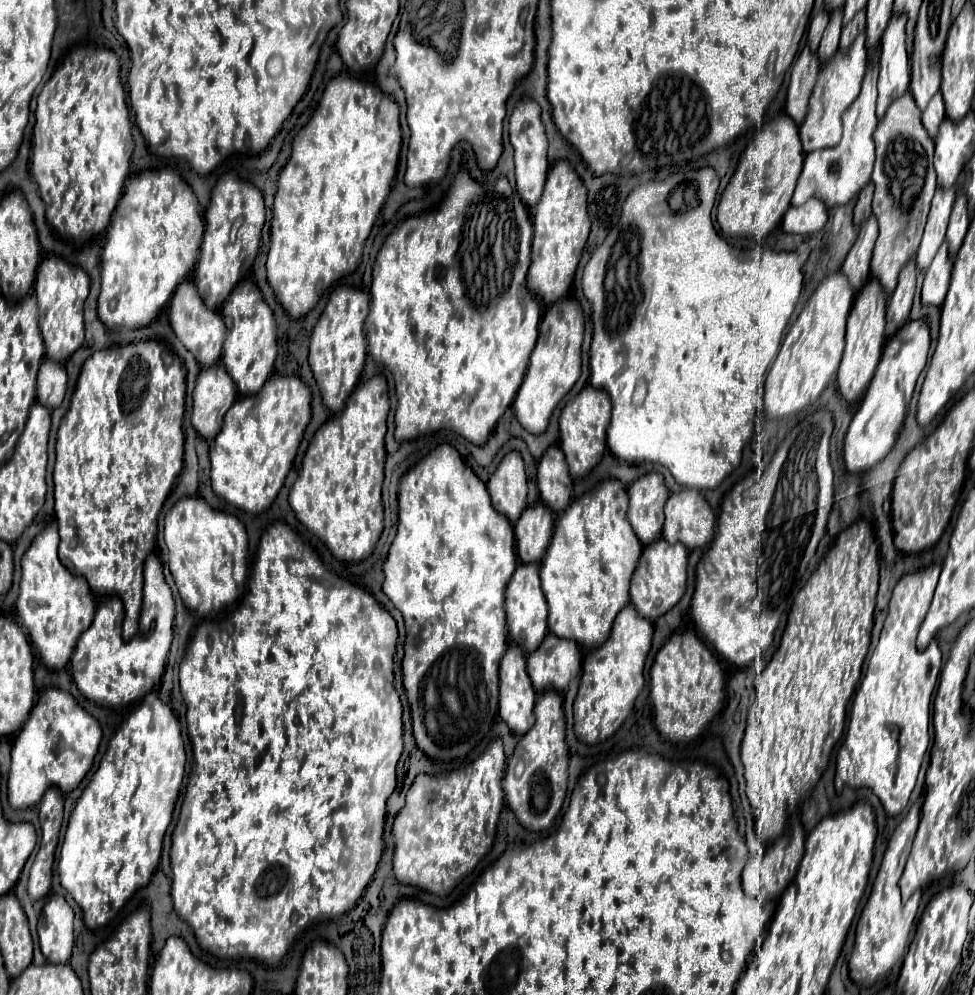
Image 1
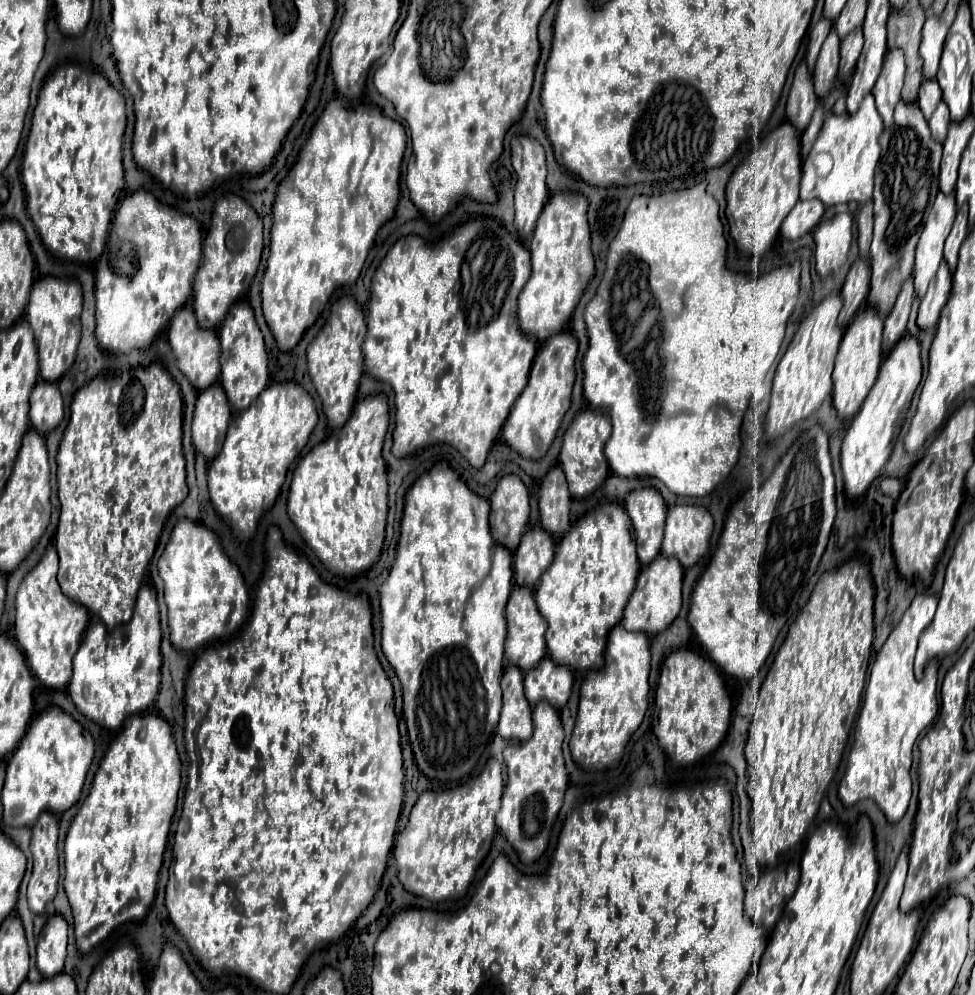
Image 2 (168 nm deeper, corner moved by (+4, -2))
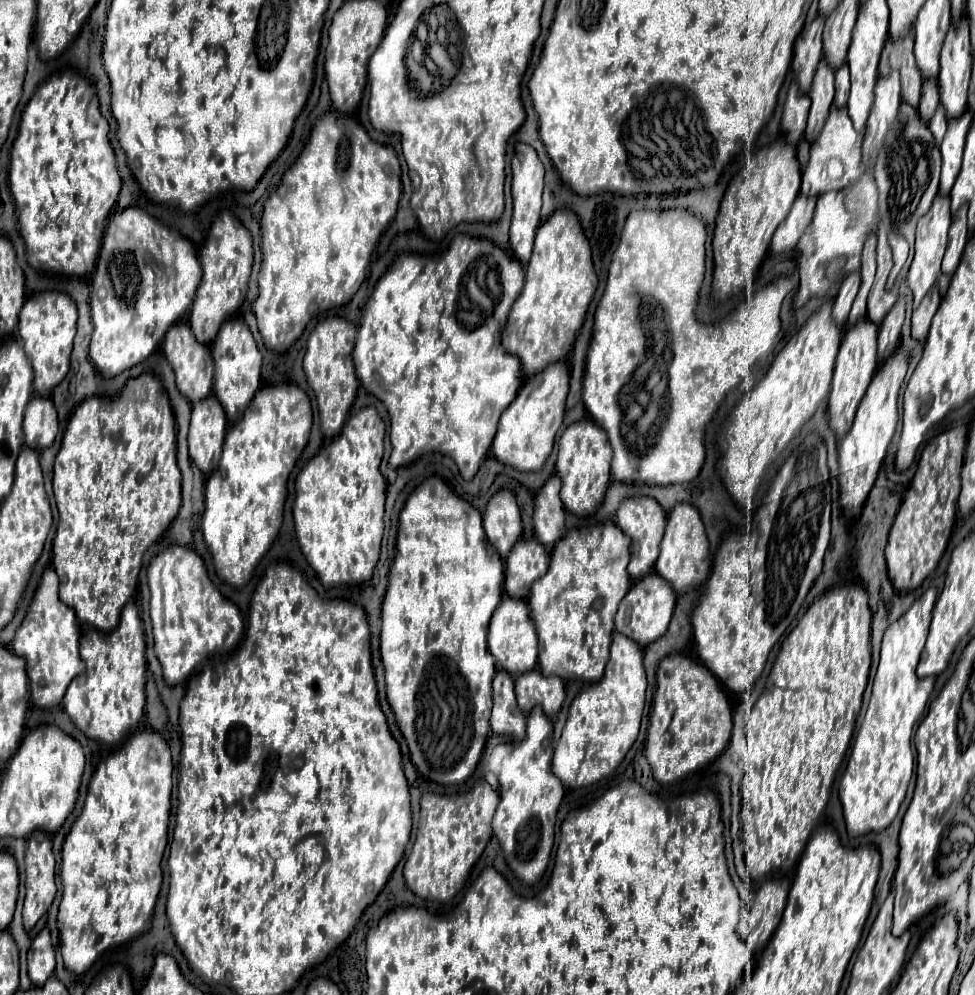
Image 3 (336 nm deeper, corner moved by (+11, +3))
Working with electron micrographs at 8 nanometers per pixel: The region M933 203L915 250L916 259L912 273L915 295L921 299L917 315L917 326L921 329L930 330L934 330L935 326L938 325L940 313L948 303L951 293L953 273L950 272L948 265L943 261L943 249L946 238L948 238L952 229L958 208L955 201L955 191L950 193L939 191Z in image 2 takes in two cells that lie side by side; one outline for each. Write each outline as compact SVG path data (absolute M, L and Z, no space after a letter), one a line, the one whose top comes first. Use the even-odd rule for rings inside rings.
M939 191L933 203L915 250L916 259L912 277L915 295L920 299L925 296L931 280L943 261L945 241L952 229L958 208L955 191L950 193Z
M941 261L936 275L931 280L925 296L921 298L917 326L921 329L934 330L942 309L948 303L951 293L952 275L945 261Z

